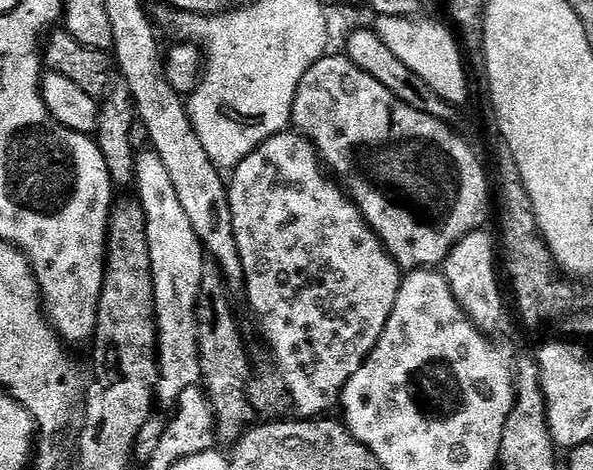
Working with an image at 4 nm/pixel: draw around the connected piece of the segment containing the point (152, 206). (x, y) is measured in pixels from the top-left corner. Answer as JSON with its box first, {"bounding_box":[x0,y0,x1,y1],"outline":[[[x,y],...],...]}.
{"bounding_box":[135,149,207,405],"outline":[[[152,149],[144,150],[135,155],[135,195],[145,214],[145,236],[153,270],[153,310],[157,313],[156,398],[173,405],[185,389],[201,383],[195,305],[201,270],[207,259],[191,221],[187,221],[187,213],[183,213],[183,205],[179,205],[175,185],[171,185],[163,161]]]}

